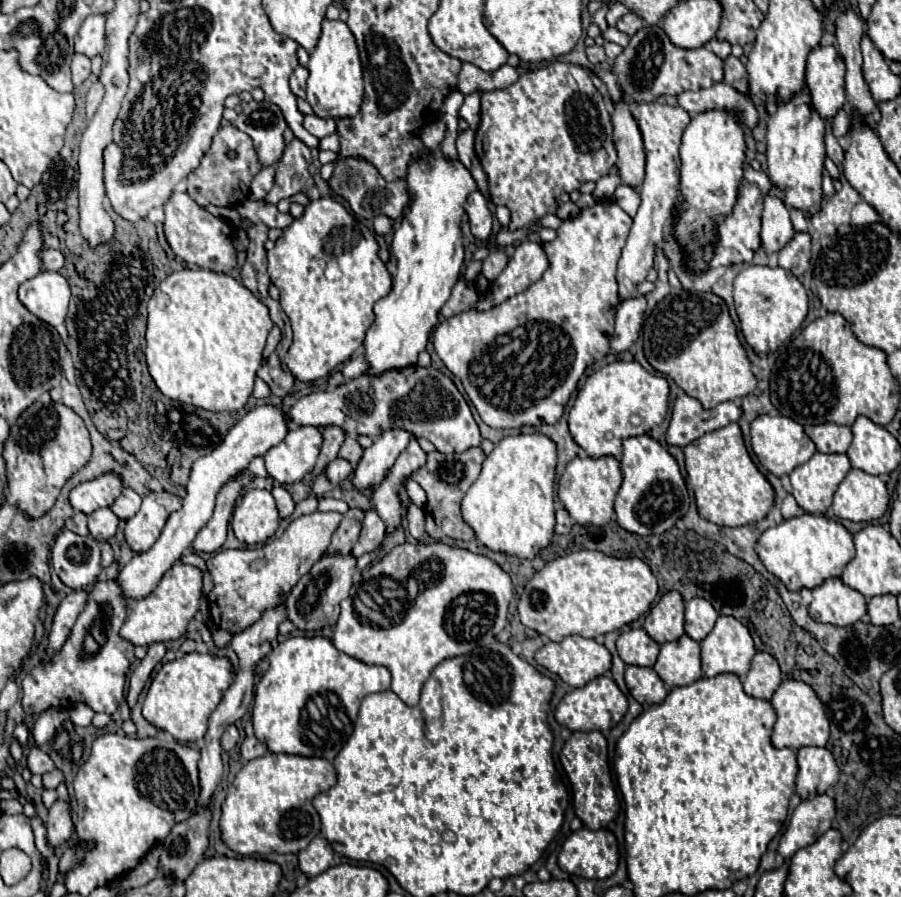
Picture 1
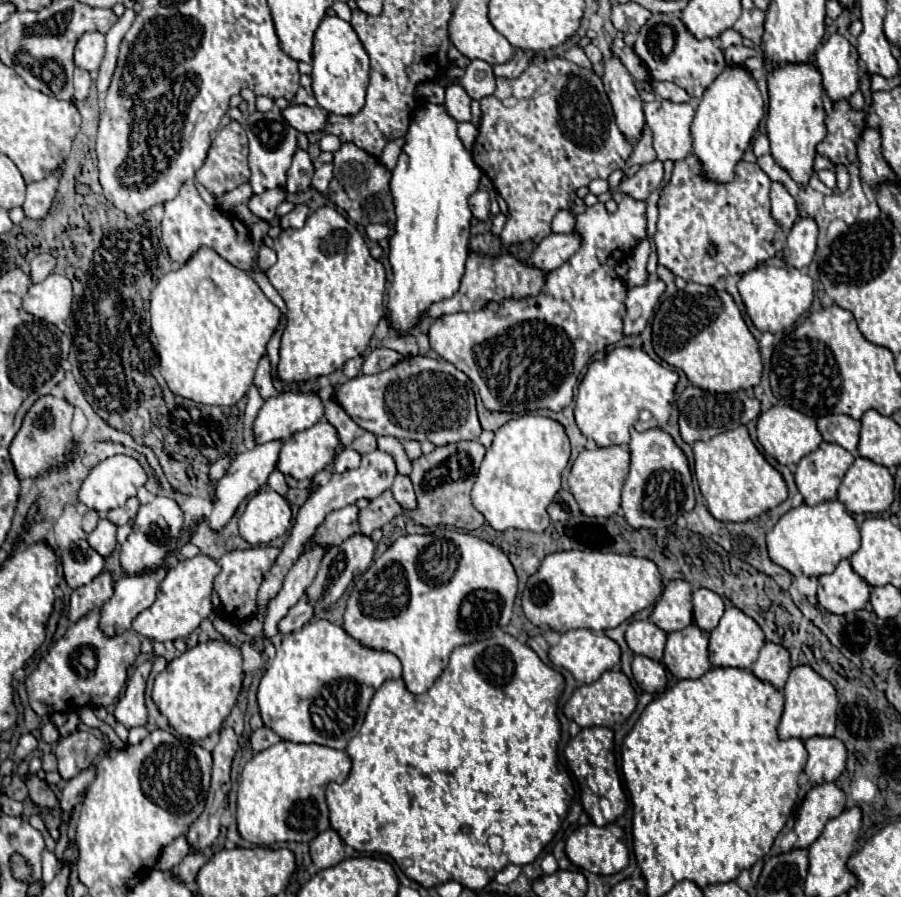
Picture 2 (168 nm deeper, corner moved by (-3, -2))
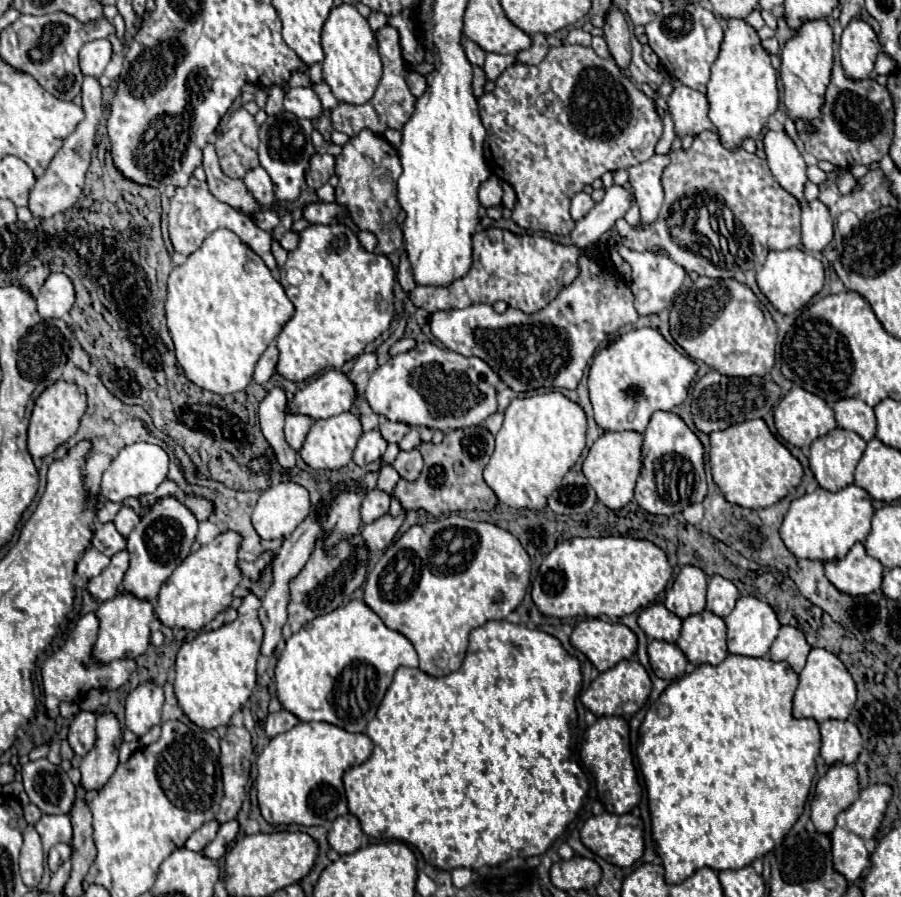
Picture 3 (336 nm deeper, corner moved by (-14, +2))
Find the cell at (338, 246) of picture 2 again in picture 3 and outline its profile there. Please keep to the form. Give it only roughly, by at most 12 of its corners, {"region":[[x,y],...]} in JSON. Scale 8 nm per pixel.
{"region":[[345,224],[281,268],[295,316],[277,374],[301,382],[391,324],[395,270]]}

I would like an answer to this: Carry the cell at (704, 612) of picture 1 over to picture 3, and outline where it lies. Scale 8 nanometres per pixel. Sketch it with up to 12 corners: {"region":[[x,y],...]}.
{"region":[[711,576],[707,610],[725,618],[739,598],[735,584]]}

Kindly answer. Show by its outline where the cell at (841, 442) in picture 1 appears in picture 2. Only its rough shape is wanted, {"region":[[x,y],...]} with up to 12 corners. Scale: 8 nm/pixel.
{"region":[[850,416],[818,418],[824,442],[856,454],[860,422]]}

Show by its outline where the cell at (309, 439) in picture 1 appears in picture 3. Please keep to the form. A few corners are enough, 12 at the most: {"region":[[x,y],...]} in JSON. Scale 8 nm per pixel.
{"region":[[351,412],[317,420],[301,458],[311,468],[347,466],[361,434]]}

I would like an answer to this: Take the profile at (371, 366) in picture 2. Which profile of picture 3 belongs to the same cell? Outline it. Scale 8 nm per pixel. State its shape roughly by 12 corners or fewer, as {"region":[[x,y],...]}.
{"region":[[401,338],[389,348],[389,356],[407,352],[415,346],[413,338]]}

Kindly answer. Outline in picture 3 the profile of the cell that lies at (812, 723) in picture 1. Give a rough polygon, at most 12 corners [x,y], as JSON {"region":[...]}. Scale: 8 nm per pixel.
{"region":[[809,652],[795,718],[845,720],[855,680],[833,652]]}

